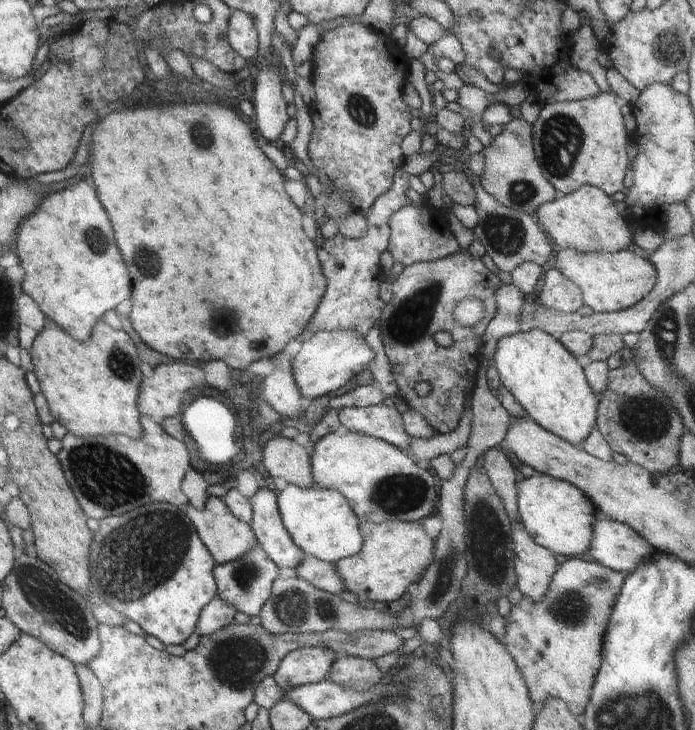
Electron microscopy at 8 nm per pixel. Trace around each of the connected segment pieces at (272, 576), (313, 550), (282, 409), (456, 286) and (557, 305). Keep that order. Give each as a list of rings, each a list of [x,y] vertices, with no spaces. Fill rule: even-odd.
[[[252,547],[239,559],[218,565],[213,568],[213,575],[217,586],[217,596],[229,605],[233,605],[238,612],[244,612],[249,617],[261,614],[261,608],[272,594],[272,588],[280,572],[278,564],[267,555],[261,547]]]
[[[288,483],[286,488],[277,493],[277,503],[280,505],[285,528],[304,556],[338,563],[346,557],[357,555],[364,546],[360,520],[340,491],[320,487],[302,488],[294,483]]]
[[[302,339],[293,340],[280,355],[271,358],[274,370],[261,384],[261,396],[282,418],[298,420],[304,414],[301,410],[301,392],[294,382],[293,360],[298,354]]]
[[[466,250],[461,253],[438,259],[435,261],[422,261],[405,266],[404,270],[393,280],[392,298],[386,303],[382,311],[381,319],[377,320],[378,330],[384,346],[384,352],[388,356],[390,364],[393,366],[393,373],[399,388],[398,396],[401,396],[408,404],[411,411],[420,413],[440,435],[456,431],[459,426],[462,406],[472,394],[474,384],[476,384],[476,374],[478,374],[478,364],[480,364],[480,348],[482,335],[488,322],[494,318],[496,312],[496,302],[494,302],[494,290],[500,286],[500,280],[494,272],[490,272],[484,262],[479,258],[472,258]],[[474,297],[486,306],[483,317],[474,326],[460,326],[455,321],[453,312],[456,305],[464,299]],[[450,335],[453,343],[445,346],[441,337]],[[418,382],[429,382],[430,392],[426,396],[420,396],[414,389]]]
[[[545,268],[541,285],[539,302],[545,307],[556,309],[561,313],[576,313],[584,304],[581,288],[556,268]]]

